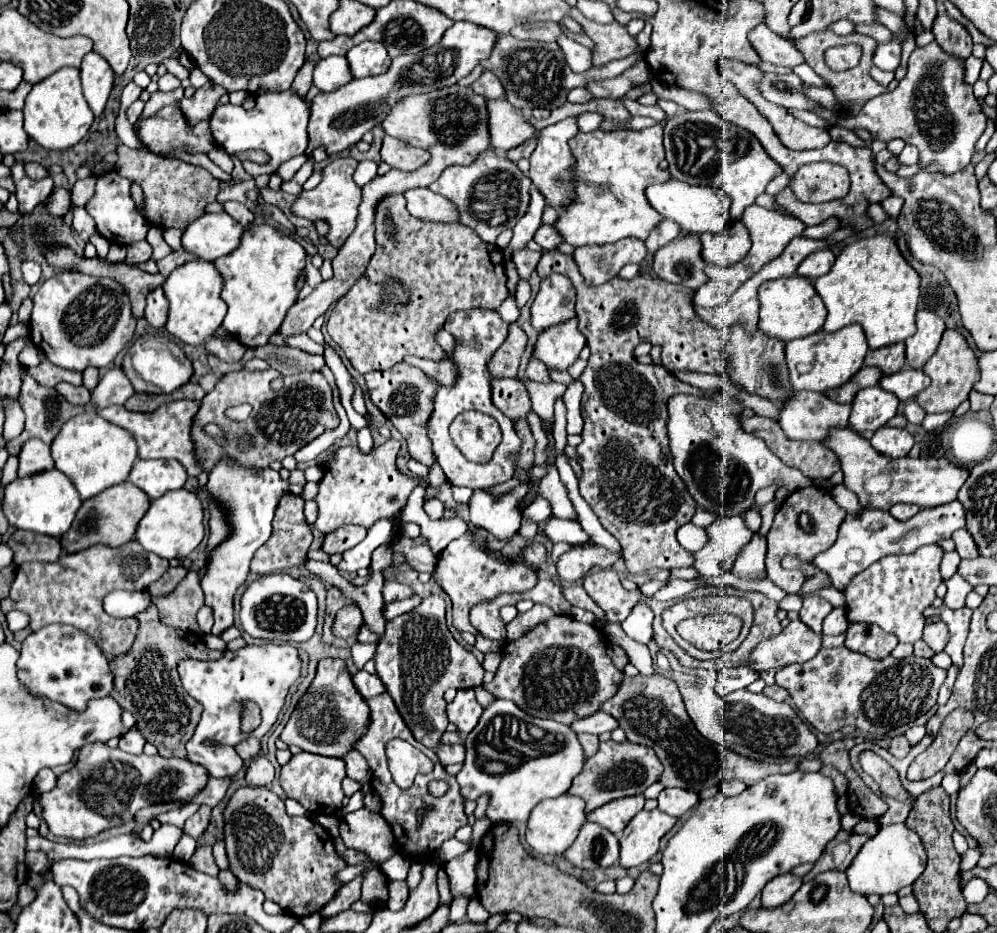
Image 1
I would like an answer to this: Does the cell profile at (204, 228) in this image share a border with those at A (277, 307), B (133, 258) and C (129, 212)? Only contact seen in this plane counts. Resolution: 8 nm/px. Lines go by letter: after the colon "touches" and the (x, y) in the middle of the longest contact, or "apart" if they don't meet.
A: touches (233, 249)
B: apart
C: apart

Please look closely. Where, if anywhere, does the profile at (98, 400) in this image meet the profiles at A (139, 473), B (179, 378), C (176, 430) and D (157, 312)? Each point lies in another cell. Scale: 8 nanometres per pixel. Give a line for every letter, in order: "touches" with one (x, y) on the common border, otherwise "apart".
A: apart
B: touches (129, 381)
C: touches (110, 405)
D: apart

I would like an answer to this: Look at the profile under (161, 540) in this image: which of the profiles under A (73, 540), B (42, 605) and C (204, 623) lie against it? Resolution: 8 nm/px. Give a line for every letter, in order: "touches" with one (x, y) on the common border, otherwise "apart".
A: touches (141, 519)
B: touches (149, 551)
C: apart

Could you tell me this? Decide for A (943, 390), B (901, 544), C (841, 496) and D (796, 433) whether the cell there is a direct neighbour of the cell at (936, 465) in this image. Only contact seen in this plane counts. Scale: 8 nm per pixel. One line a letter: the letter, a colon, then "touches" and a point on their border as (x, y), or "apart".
A: apart
B: touches (938, 505)
C: touches (854, 493)
D: touches (833, 429)

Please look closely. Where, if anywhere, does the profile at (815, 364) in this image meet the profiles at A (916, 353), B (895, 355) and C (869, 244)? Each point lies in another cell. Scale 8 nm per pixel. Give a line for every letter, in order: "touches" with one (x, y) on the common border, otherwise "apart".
A: apart
B: touches (864, 357)
C: touches (849, 325)

